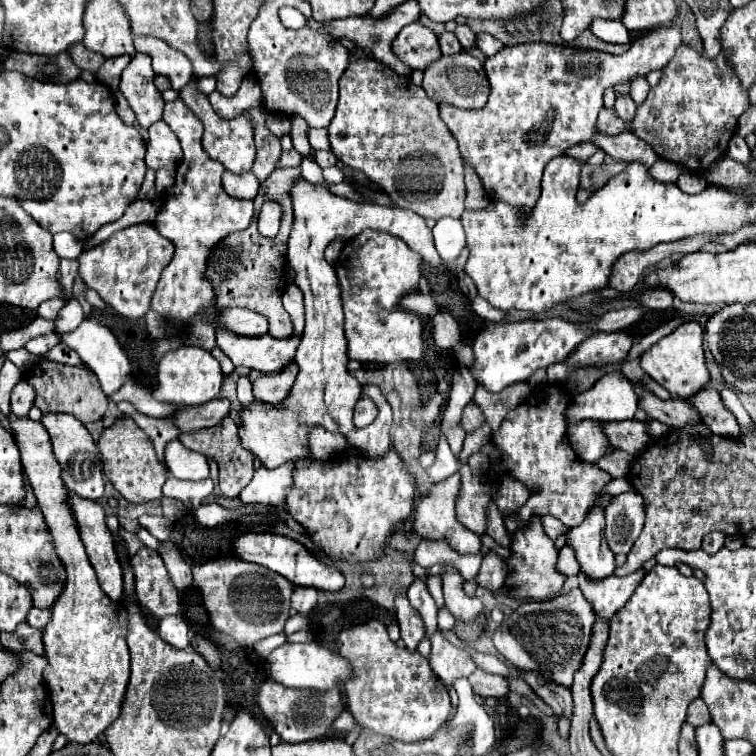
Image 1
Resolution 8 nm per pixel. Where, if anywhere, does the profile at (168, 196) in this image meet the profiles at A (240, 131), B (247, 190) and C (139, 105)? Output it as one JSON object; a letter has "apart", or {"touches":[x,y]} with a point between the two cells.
{"A":{"touches":[202,134]},"B":{"touches":[229,193]},"C":{"touches":[162,110]}}

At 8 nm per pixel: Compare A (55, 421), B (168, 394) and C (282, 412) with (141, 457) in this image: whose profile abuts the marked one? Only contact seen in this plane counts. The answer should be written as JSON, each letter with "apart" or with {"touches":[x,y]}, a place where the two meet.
{"A":{"touches":[100,460]},"B":"apart","C":"apart"}

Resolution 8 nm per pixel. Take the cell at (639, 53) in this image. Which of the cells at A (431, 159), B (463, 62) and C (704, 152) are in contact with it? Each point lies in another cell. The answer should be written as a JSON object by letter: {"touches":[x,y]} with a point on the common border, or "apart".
{"A":{"touches":[451,134]},"B":{"touches":[471,107]},"C":{"touches":[623,132]}}

